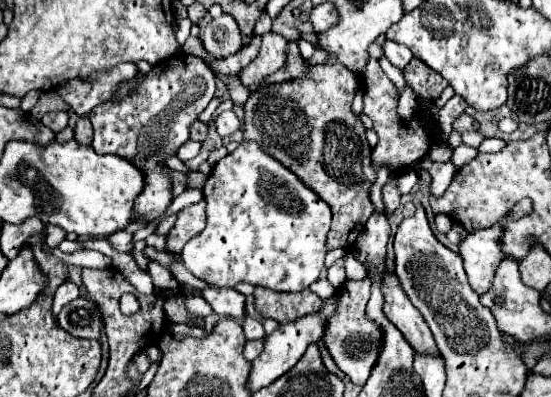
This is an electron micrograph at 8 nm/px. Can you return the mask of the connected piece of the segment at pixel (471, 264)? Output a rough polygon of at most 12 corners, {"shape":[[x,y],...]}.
{"shape":[[501,225],[467,235],[459,245],[465,273],[479,295],[493,285]]}

